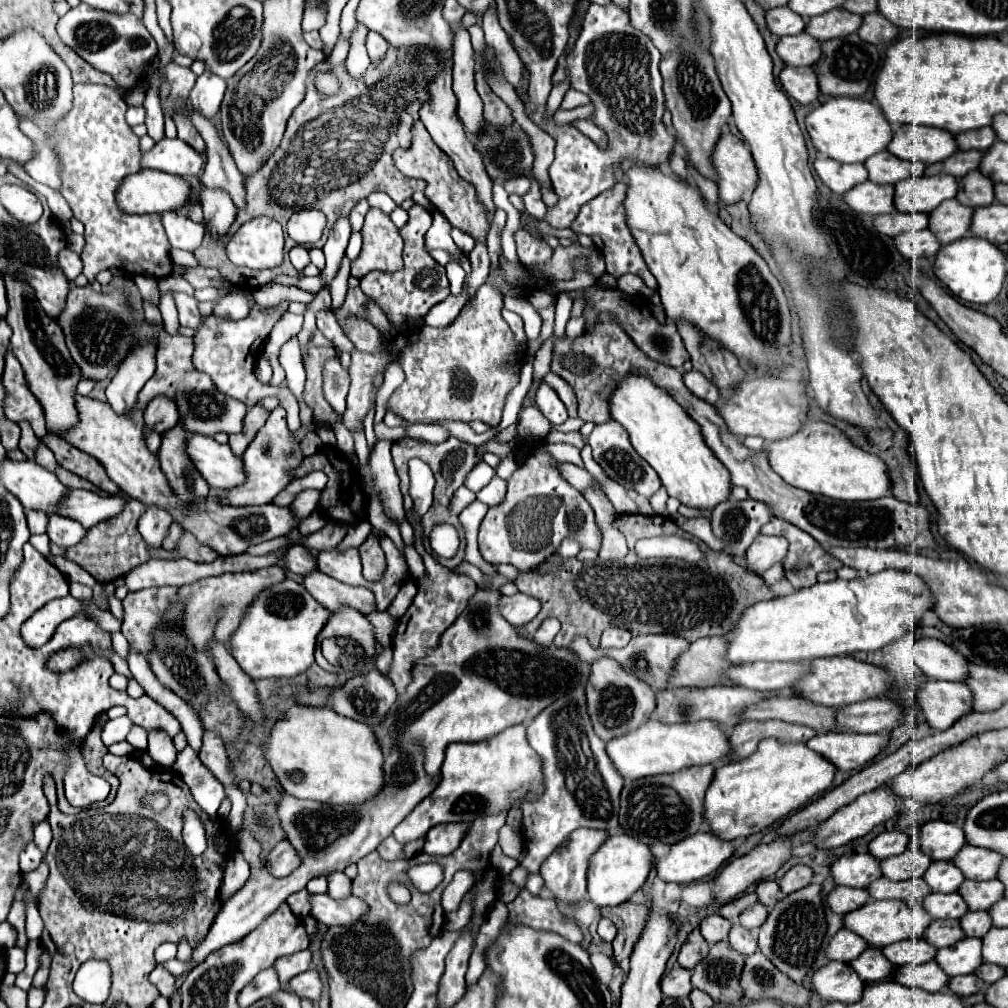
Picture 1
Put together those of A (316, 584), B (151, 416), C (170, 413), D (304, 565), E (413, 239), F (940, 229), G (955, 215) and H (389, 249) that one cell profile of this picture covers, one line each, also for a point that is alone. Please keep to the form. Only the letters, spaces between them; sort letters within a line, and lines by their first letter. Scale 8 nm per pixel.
A
B C
D
E
F G
H

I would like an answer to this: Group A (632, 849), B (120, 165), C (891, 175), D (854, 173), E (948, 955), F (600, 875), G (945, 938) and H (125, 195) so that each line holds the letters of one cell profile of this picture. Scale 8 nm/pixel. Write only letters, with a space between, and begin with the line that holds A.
A F
B
C
D
E
G
H

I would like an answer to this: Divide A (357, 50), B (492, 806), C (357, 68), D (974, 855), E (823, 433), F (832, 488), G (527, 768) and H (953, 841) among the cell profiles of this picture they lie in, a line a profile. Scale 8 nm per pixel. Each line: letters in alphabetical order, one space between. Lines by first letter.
A C
B G
D
E F
H

